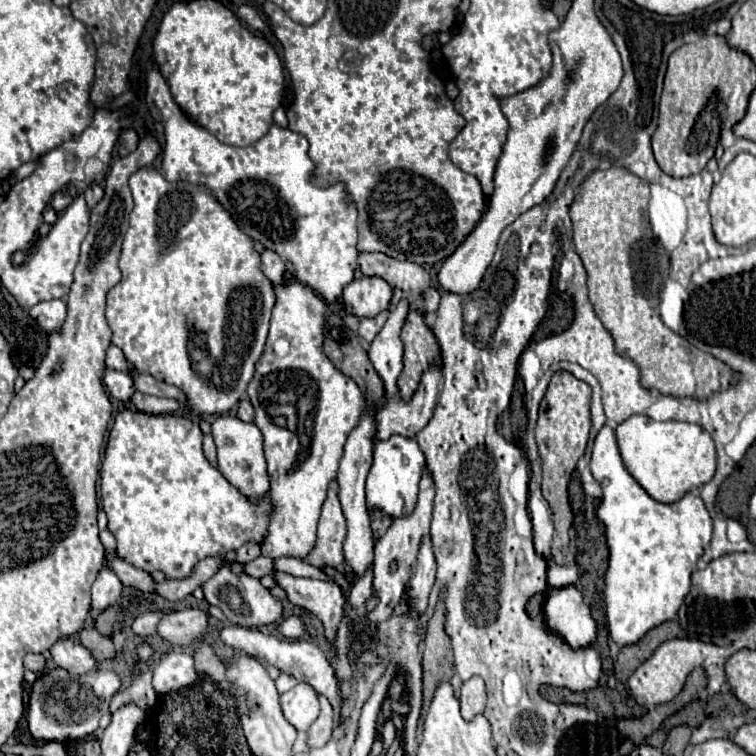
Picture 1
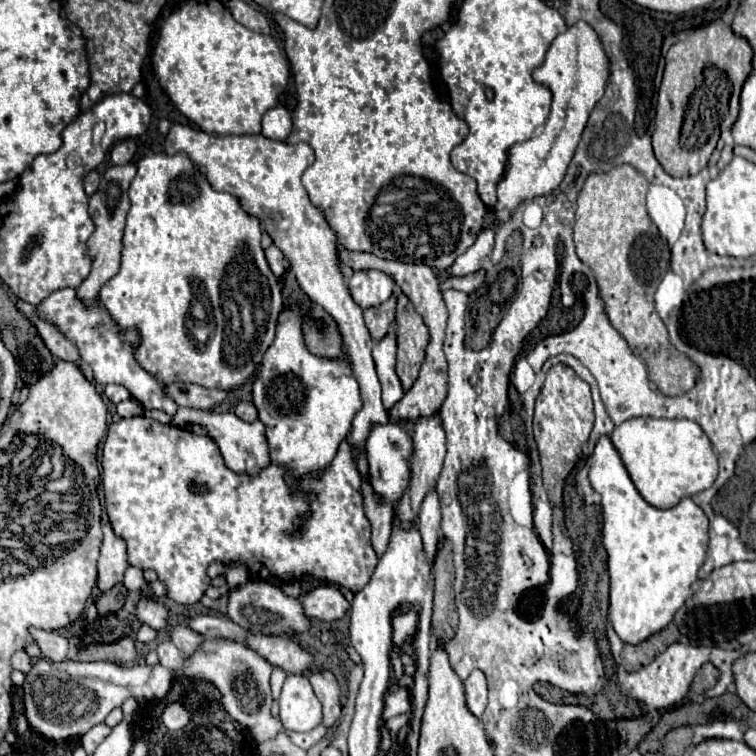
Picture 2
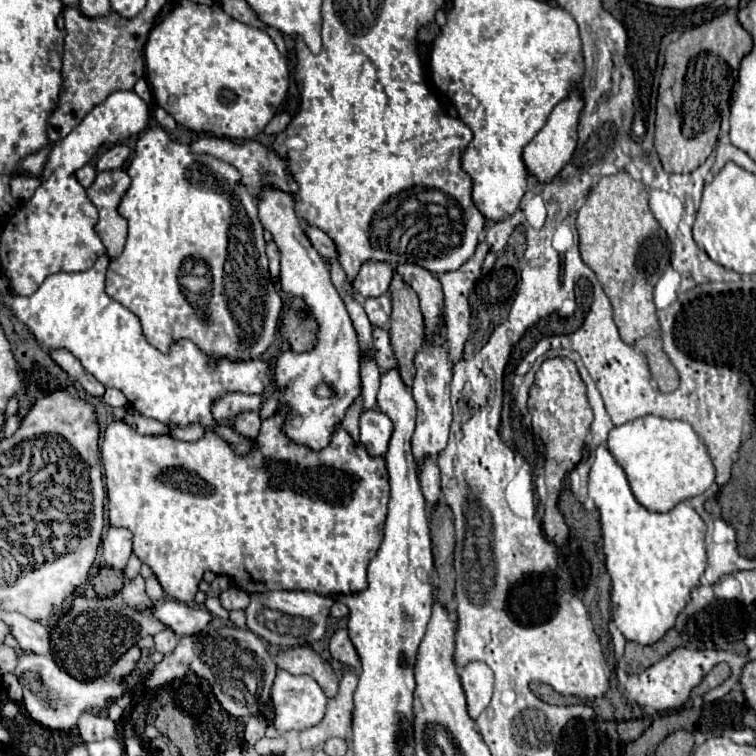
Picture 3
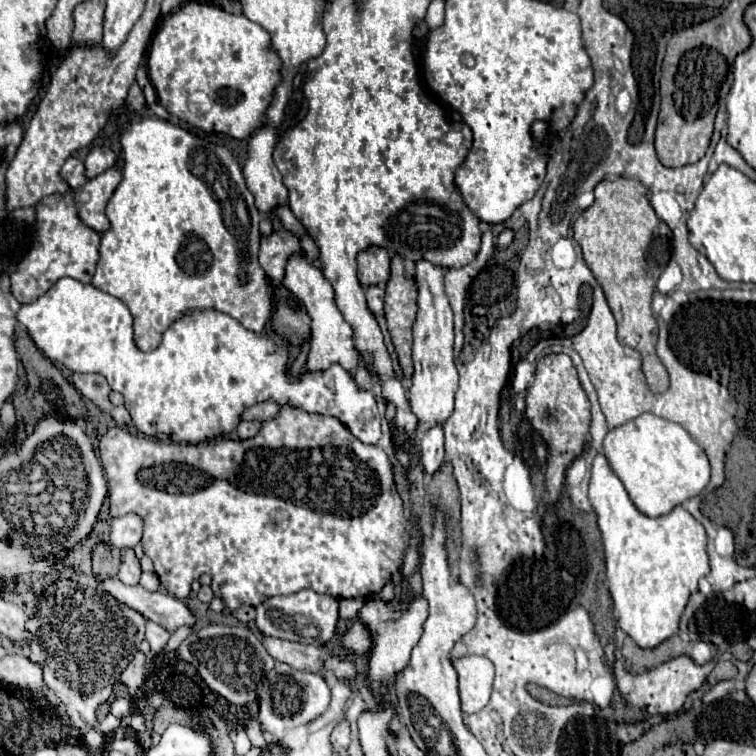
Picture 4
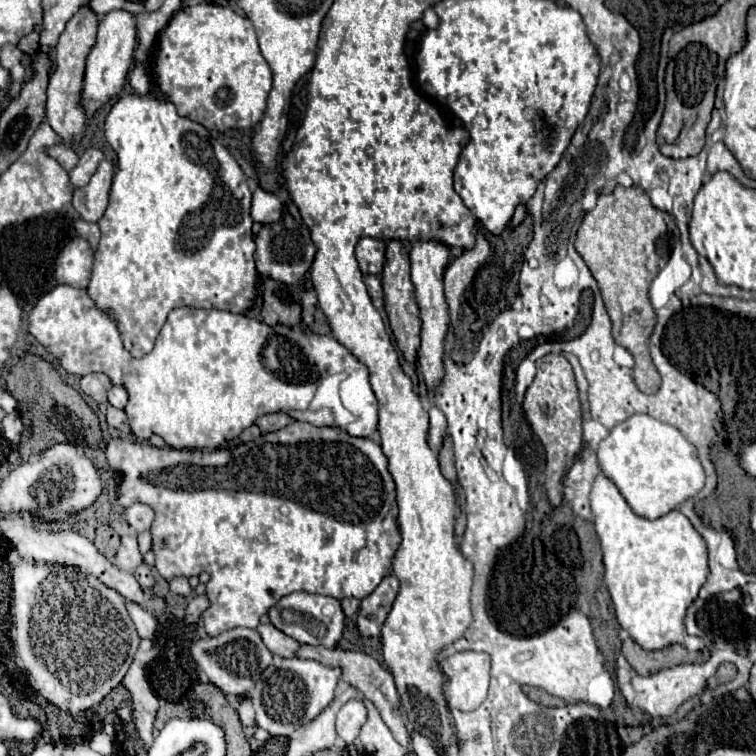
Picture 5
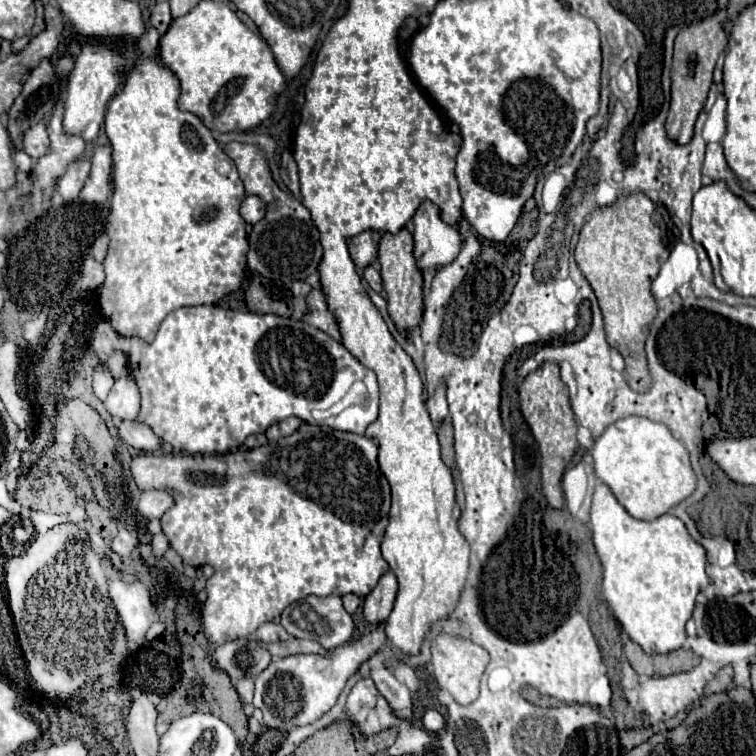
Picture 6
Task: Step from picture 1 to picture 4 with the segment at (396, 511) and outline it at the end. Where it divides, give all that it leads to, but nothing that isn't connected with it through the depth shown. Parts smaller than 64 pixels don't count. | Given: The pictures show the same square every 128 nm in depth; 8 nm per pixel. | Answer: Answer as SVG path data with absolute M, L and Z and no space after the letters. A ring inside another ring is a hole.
M62 278L62 280L58 280L58 282L56 282L44 296L40 296L36 302L24 304L24 306L18 310L16 318L18 318L18 322L28 330L30 338L34 340L34 344L36 344L52 362L56 360L58 364L62 364L64 368L68 368L70 372L76 372L76 374L92 374L92 372L102 374L102 376L108 380L110 388L116 390L116 392L120 392L120 394L124 396L124 400L126 400L126 410L128 410L128 414L130 414L130 418L132 418L132 422L134 422L134 428L136 428L142 436L166 434L172 442L186 442L186 444L198 444L198 442L204 442L204 440L214 440L214 438L226 436L226 434L230 434L232 430L236 430L236 426L240 424L240 416L242 416L242 412L244 412L246 408L250 408L252 404L266 402L266 400L274 400L278 406L288 404L288 406L292 406L292 408L302 408L302 410L306 410L306 412L310 412L310 414L334 416L334 418L338 418L338 420L340 420L360 442L364 442L364 444L378 444L378 440L380 440L380 436L382 436L382 432L380 432L382 418L380 418L380 412L378 412L378 404L376 404L376 400L374 400L374 396L372 396L370 390L360 390L360 388L358 388L358 384L356 384L356 380L354 380L354 374L350 374L348 370L344 370L340 364L332 364L332 366L326 368L326 370L320 370L320 372L302 372L296 380L290 380L288 370L286 370L286 362L288 362L290 350L288 350L288 346L286 346L278 336L268 336L266 332L264 332L264 334L252 332L252 330L244 328L238 320L234 320L232 316L222 314L222 312L216 312L216 310L190 310L190 312L186 312L182 318L178 318L176 322L172 322L172 326L164 332L164 338L162 338L160 346L158 346L156 350L152 350L152 352L140 352L140 350L136 350L134 334L132 334L132 314L130 314L130 310L128 310L118 298L114 298L114 296L110 296L110 294L104 294L104 292L96 290L92 284L84 284L84 282L74 280L74 278ZM332 378L334 378L334 382L336 382L336 392L330 390L330 388L333 387L333 381L330 382ZM328 382L330 382L329 388Z

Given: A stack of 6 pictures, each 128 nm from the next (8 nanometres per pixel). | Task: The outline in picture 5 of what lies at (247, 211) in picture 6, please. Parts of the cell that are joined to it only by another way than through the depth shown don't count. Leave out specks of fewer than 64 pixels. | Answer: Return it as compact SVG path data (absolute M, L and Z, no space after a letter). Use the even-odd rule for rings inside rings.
M262 188L254 190L252 210L250 210L250 216L254 222L260 222L260 224L278 222L282 218L282 212L284 212L284 202L278 196L274 196Z

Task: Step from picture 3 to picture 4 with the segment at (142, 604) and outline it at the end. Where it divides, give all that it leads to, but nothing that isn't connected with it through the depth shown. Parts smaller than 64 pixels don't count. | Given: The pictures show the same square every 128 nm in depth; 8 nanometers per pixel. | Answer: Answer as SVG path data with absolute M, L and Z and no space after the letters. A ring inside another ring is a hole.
M132 548L122 552L122 564L120 564L120 570L118 570L118 578L124 584L130 584L130 586L138 584L138 580L140 580L140 560L136 558Z

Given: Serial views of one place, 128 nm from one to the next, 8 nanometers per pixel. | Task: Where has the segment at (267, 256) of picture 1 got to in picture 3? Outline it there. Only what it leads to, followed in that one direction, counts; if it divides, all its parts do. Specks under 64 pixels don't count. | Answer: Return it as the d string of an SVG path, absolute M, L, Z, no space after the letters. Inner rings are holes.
M274 242L266 244L266 256L270 260L270 276L278 278L278 274L280 274L280 252L278 252Z

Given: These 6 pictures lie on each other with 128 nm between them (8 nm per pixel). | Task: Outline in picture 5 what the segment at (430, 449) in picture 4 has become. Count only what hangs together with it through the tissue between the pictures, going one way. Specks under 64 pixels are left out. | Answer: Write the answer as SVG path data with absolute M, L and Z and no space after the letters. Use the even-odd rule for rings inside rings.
M432 406L428 410L428 414L430 414L430 436L428 436L428 444L430 444L430 448L438 450L442 446L444 436L446 436L446 416L436 406Z

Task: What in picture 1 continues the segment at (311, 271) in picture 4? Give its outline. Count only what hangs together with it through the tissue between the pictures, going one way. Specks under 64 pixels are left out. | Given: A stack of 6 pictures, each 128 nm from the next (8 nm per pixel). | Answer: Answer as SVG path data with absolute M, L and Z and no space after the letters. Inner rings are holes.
M292 282L276 286L270 334L248 386L256 410L256 426L264 436L264 454L274 504L262 556L304 558L316 542L316 526L328 484L338 474L348 432L358 424L364 396L358 384L344 376L322 352L322 326L329 306L312 288Z

